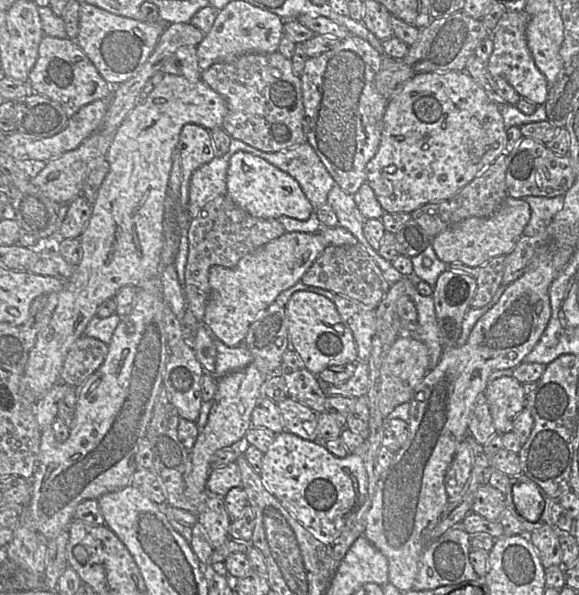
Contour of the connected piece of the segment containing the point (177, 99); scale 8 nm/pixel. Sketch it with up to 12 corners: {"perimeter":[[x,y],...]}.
{"perimeter":[[165,74],[117,128],[49,295],[20,394],[36,403],[105,300],[160,290],[165,200],[186,124],[224,98]]}

